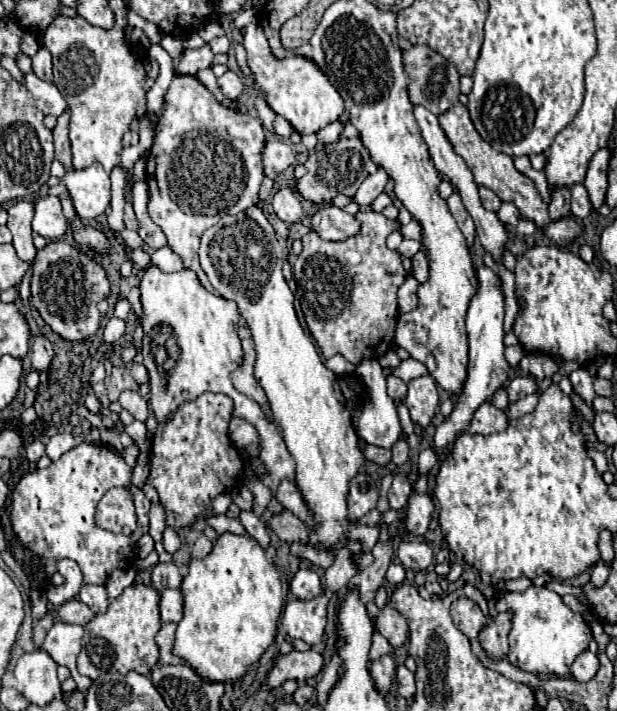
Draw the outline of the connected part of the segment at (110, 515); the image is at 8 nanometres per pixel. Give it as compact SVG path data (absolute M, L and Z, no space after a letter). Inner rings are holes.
M111 488L97 506L97 524L113 534L131 534L135 530L135 506L129 488Z

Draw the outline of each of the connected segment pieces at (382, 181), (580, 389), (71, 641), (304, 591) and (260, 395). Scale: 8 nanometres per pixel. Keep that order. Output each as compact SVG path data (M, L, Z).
M379 168L375 174L371 174L371 176L365 178L365 182L359 186L359 190L357 190L357 194L355 194L353 200L359 206L371 206L373 200L383 192L387 180L389 180L389 176L385 174L383 168Z
M579 370L579 372L571 372L569 378L571 378L571 384L573 384L573 390L575 390L587 404L591 404L593 398L595 398L595 392L593 392L593 376L587 374L585 370Z
M57 620L45 636L43 650L47 650L49 656L59 666L69 668L71 678L77 682L77 689L87 692L92 685L92 680L79 674L77 670L77 657L81 652L81 640L83 640L83 626Z
M299 568L291 580L291 594L299 600L313 600L321 594L319 576L309 568Z
M251 338L243 340L243 352L245 352L245 356L243 356L241 366L231 374L231 378L233 378L233 386L235 386L239 392L243 392L245 396L253 398L253 400L263 408L267 420L273 422L273 414L271 414L271 408L269 408L269 404L267 404L267 396L265 396L263 388L259 388L259 382L257 382L255 376L253 376L255 344L253 344Z

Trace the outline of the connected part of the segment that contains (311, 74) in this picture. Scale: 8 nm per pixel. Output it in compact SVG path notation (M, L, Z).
M249 24L245 28L243 46L247 50L247 66L255 76L255 84L263 90L267 104L275 114L289 120L299 134L319 132L345 112L343 98L339 96L335 86L327 80L327 76L321 72L321 68L313 60L307 60L305 56L289 56L283 60L275 58L259 24Z

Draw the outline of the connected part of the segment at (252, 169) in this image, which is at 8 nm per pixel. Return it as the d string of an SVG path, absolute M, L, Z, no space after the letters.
M177 74L165 94L163 114L155 126L155 140L147 158L147 186L149 186L149 216L161 226L167 236L169 248L179 254L185 262L185 268L197 272L201 284L207 290L213 290L207 274L199 266L197 250L201 234L219 222L223 214L239 214L245 208L257 204L259 186L265 178L261 150L265 146L265 130L259 118L243 114L239 110L225 108L215 100L215 96L195 78Z

